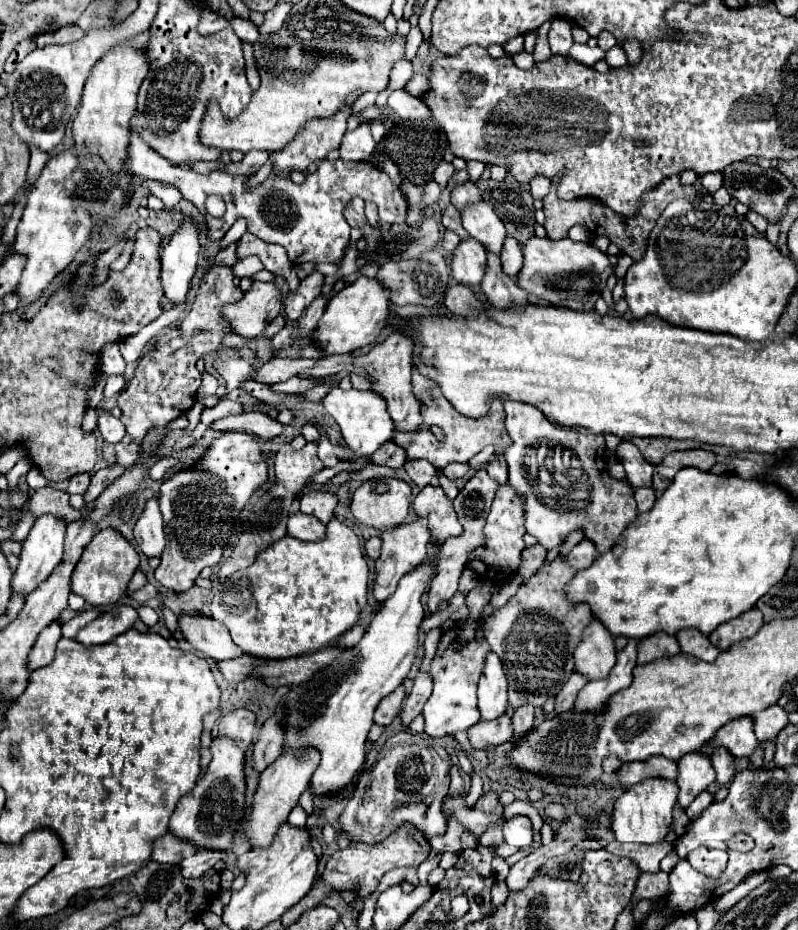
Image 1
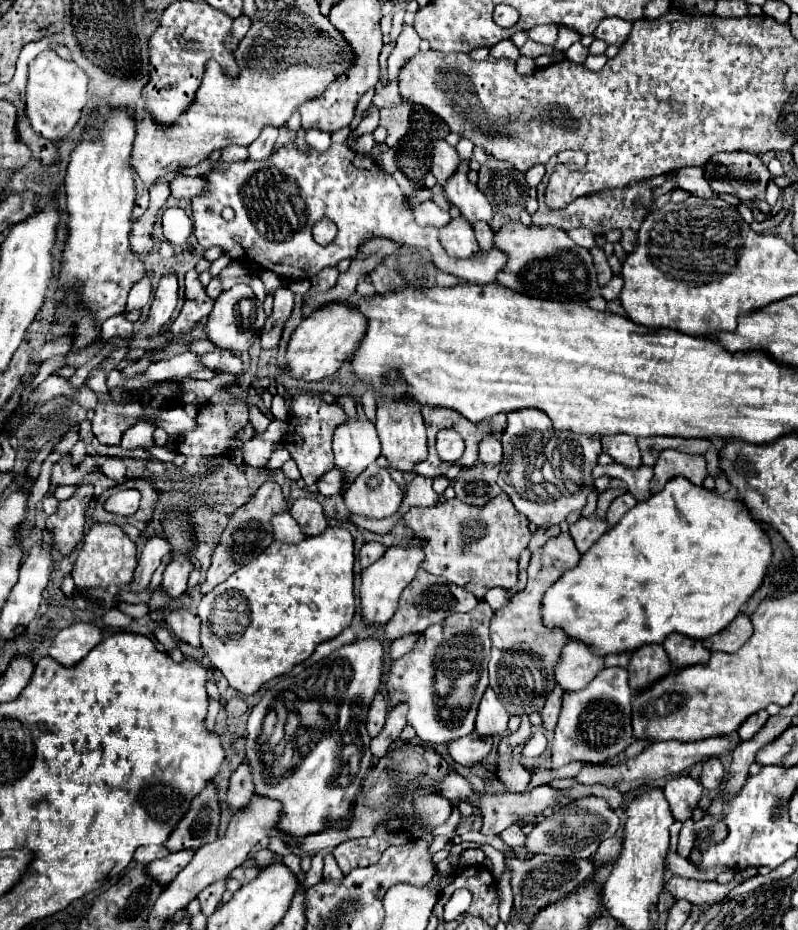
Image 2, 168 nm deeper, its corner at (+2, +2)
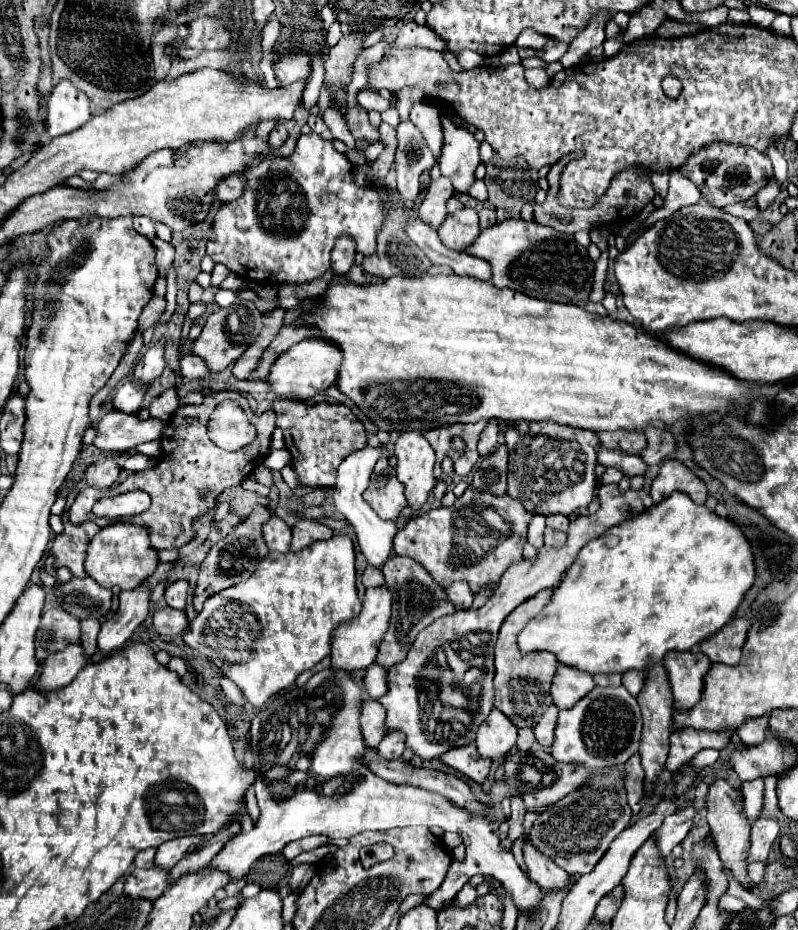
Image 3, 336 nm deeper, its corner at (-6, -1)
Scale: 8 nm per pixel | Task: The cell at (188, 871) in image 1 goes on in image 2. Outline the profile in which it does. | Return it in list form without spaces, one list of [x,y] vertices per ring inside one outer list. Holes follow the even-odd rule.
[[[185,849],[185,851],[171,853],[171,855],[163,857],[163,859],[157,859],[155,863],[149,863],[149,865],[147,865],[147,873],[149,873],[155,881],[167,885],[167,883],[171,883],[171,879],[175,879],[175,875],[177,875],[183,867],[187,867],[187,863],[193,859],[193,855],[195,855],[193,849]]]

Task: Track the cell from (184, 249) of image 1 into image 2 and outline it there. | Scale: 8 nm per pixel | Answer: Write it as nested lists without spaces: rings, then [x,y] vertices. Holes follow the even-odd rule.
[[[167,271],[161,279],[159,285],[153,293],[153,303],[147,311],[147,329],[149,335],[159,333],[159,329],[171,319],[173,309],[177,307],[177,273],[175,271]]]

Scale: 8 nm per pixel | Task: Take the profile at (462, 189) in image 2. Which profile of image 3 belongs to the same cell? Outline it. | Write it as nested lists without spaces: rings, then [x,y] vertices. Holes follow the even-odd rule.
[[[441,114],[443,148],[439,154],[439,168],[445,178],[453,182],[453,188],[463,192],[475,182],[473,172],[479,166],[479,142],[469,128],[455,124],[447,114]]]

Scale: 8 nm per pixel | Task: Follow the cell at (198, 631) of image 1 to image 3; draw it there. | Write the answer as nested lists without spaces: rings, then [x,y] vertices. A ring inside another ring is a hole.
[[[157,608],[153,614],[153,626],[159,634],[167,634],[167,636],[181,636],[183,630],[187,628],[187,616],[183,610],[175,610],[175,608]]]

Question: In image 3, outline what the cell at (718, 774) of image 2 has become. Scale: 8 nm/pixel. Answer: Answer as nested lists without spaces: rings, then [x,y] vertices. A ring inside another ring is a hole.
[[[717,780],[709,786],[709,794],[707,794],[707,822],[711,826],[711,834],[715,838],[719,856],[723,860],[723,866],[733,874],[733,878],[745,888],[745,890],[753,890],[757,888],[757,884],[753,884],[747,876],[747,856],[749,856],[749,820],[743,812],[743,800],[741,800],[741,790],[731,786],[725,780]]]

